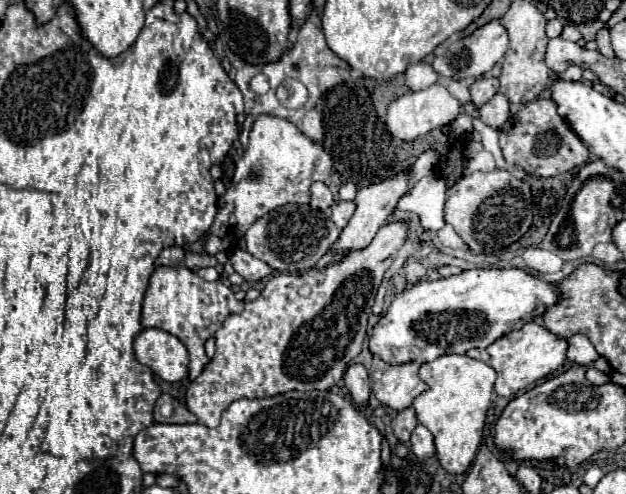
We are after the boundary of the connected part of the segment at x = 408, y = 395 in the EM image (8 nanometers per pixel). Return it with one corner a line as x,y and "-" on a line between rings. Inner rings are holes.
382,359
372,361
372,393
374,397
394,411
402,411
412,405
414,397
424,393
428,385
418,377
418,363
406,363
392,367

